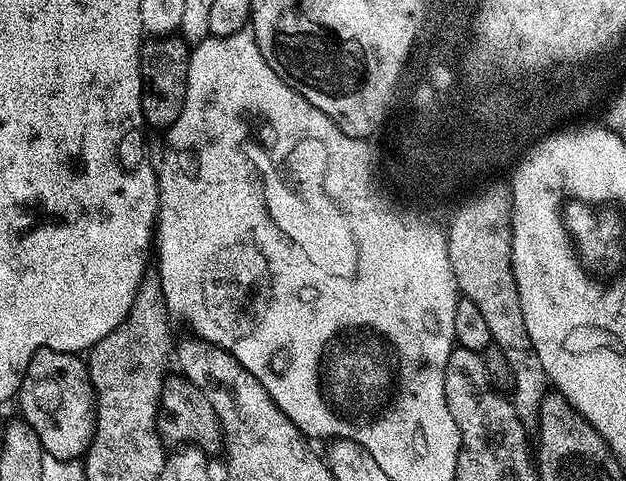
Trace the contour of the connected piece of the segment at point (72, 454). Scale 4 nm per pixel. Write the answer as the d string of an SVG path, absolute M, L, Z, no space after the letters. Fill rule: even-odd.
M43 347L30 361L22 377L18 392L18 404L24 414L23 422L32 427L41 442L44 454L59 459L80 459L92 444L92 434L96 428L96 395L92 392L92 382L88 376L87 362L79 354L70 351L51 351Z

